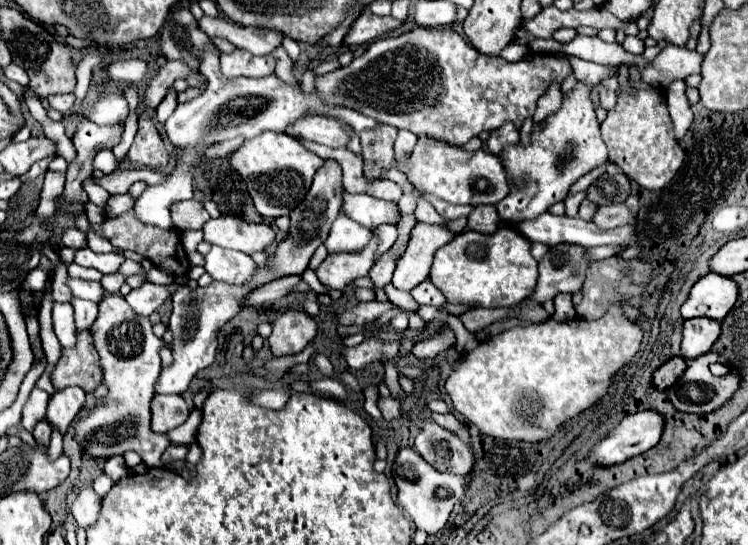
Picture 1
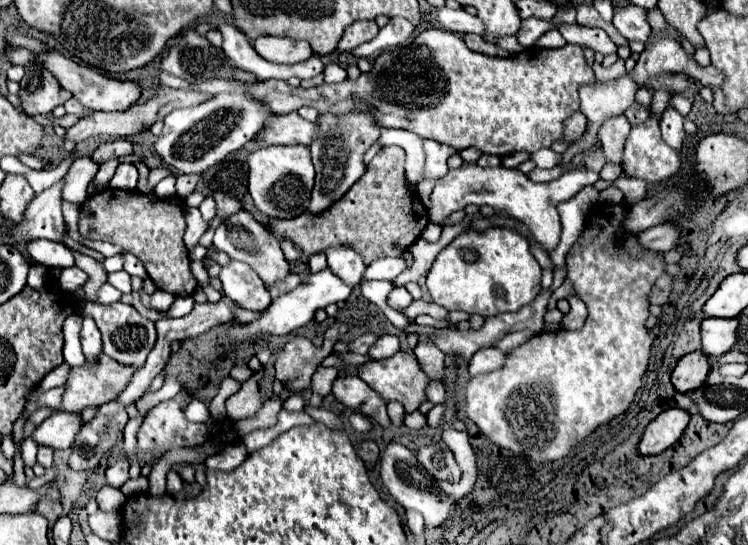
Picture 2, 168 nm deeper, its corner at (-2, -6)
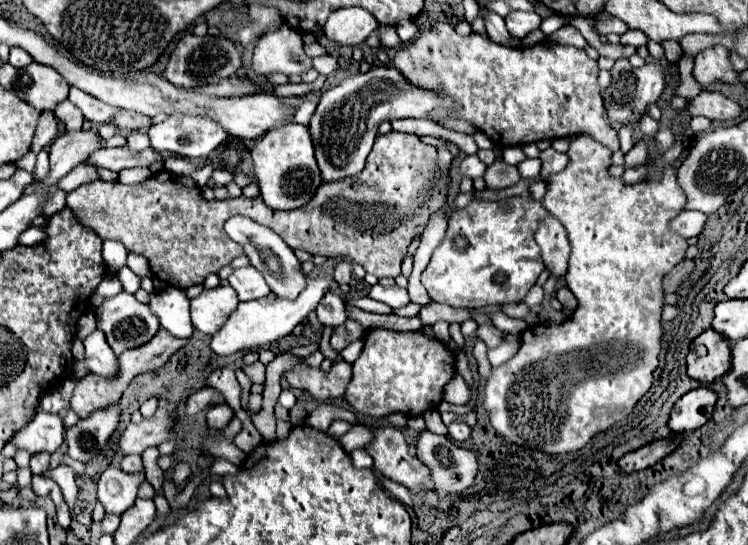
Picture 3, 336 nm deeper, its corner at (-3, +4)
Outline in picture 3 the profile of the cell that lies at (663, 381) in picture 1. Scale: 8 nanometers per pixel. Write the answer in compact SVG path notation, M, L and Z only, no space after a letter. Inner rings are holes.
M708 328L690 346L690 352L686 358L688 376L698 382L710 384L716 378L722 378L730 370L730 366L732 366L730 360L732 360L732 356L730 356L728 340L722 334L718 334L716 330ZM698 346L704 346L706 352L700 354Z

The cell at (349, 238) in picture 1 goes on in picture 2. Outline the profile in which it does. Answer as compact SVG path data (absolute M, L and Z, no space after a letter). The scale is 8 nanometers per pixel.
M337 244L325 250L329 268L339 274L339 278L351 286L357 286L365 274L365 260L363 256L353 250L349 244Z

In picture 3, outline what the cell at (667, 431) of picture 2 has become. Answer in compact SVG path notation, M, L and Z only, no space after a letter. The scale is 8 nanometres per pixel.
M706 386L684 394L670 412L668 426L672 428L672 432L684 434L684 432L692 432L704 426L712 418L716 398L718 394Z

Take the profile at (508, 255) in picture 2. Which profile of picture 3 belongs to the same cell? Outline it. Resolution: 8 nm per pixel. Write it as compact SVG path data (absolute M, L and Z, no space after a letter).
M522 196L508 198L506 204L508 208L504 208L502 202L472 200L466 208L458 208L452 212L448 220L446 236L432 252L432 258L420 278L422 286L430 294L430 300L454 308L480 308L488 304L502 306L502 304L524 300L524 296L536 284L540 272L544 270L540 248L534 240L534 234L540 228L540 222L544 218L544 208L540 202Z

